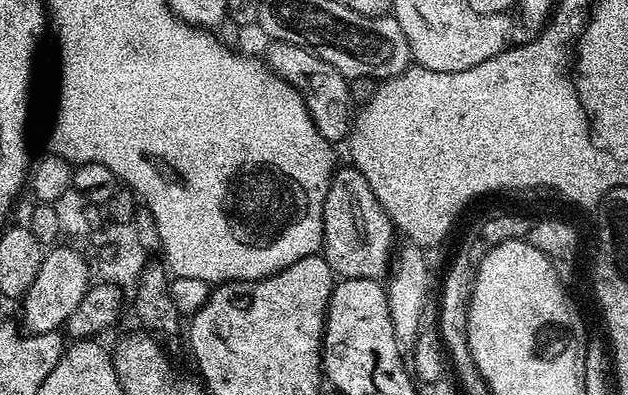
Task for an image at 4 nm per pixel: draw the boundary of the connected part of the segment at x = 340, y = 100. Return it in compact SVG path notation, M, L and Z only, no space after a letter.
M272 42L266 50L266 65L272 73L278 75L283 82L289 82L304 97L304 103L318 132L322 132L327 142L339 144L347 139L350 133L349 79L314 52L298 48L298 44L289 42Z

